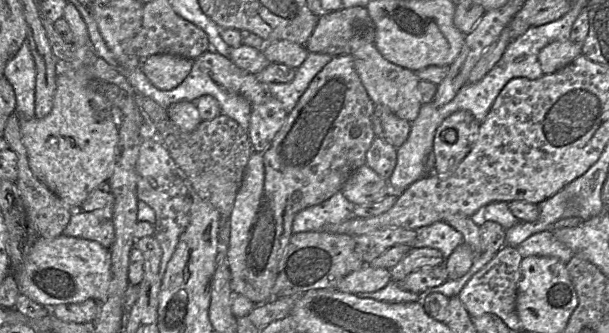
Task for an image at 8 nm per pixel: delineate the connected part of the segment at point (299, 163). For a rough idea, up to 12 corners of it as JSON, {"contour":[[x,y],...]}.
{"contour":[[334,56],[262,153],[244,250],[259,303],[296,214],[366,164],[375,103]]}

